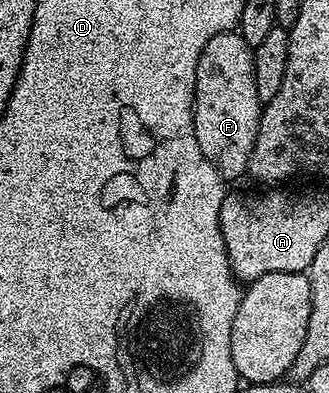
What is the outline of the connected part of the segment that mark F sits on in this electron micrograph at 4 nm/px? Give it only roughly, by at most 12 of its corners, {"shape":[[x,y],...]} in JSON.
{"shape":[[238,31],[201,50],[195,133],[232,182],[247,171],[261,105]]}

